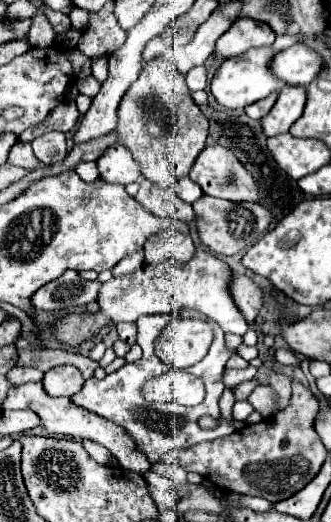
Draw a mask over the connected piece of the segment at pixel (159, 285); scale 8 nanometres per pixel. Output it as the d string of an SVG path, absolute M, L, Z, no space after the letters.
M196 248L194 258L188 264L180 264L176 260L168 260L164 264L144 264L132 274L112 278L102 286L98 296L98 312L68 312L64 320L56 322L56 336L68 344L80 344L90 336L98 334L98 330L106 322L136 322L142 314L176 314L178 310L196 310L204 316L210 312L210 320L214 320L224 332L232 332L244 336L248 330L246 320L238 312L236 304L230 300L228 284L232 280L232 270L228 264L218 260L214 254Z

